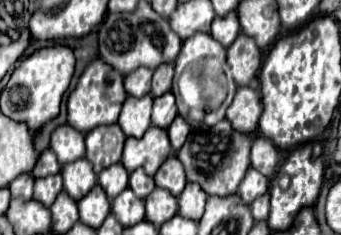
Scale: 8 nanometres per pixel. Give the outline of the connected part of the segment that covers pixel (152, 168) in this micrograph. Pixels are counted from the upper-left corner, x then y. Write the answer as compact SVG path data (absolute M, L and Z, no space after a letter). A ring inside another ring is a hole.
M150 127L144 137L134 139L128 137L122 153L122 165L126 171L136 171L142 167L148 175L154 175L158 167L170 157L172 145L168 139L168 133L160 127Z

